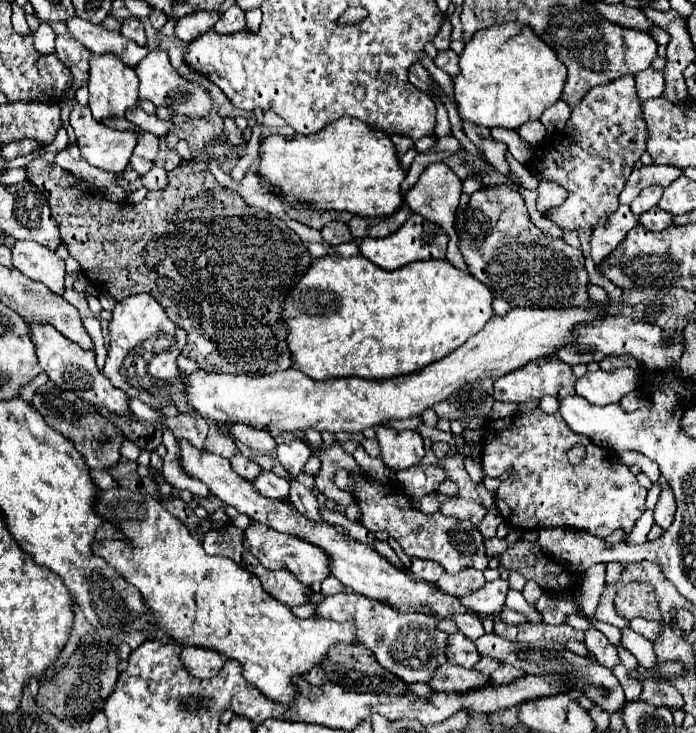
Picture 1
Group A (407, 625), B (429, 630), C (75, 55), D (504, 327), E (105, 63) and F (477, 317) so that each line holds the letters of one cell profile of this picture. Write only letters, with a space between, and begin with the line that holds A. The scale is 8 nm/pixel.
A B
C
D
E
F

